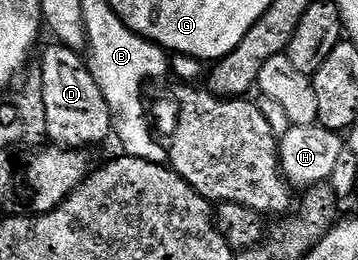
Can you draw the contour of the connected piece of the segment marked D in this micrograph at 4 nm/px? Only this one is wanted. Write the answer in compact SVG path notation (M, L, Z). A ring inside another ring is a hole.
M51 45L38 59L42 69L42 101L46 101L46 129L55 146L89 149L114 131L114 116L89 64L71 47Z

